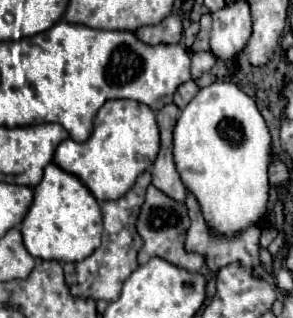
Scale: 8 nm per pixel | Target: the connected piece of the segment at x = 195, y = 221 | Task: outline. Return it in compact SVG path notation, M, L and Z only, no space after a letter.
M190 193L186 195L186 207L188 207L188 217L190 217L190 229L188 229L188 233L186 233L186 245L184 245L184 247L186 247L186 251L190 251L190 253L202 255L202 257L206 259L206 265L208 265L208 269L210 269L212 273L216 273L220 267L226 267L226 265L230 265L230 263L240 263L240 265L244 265L246 269L254 269L254 267L260 265L260 247L258 247L260 227L258 227L258 225L250 227L248 231L244 231L242 235L238 235L238 237L234 237L234 239L222 239L222 237L214 235L214 233L206 227L204 219L202 219L202 213L198 211L198 203L196 203L196 199L194 199Z

